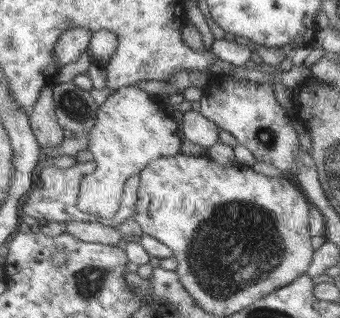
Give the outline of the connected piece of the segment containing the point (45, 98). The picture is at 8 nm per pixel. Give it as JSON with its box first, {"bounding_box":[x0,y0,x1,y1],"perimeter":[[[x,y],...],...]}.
{"bounding_box":[28,85,65,148],"perimeter":[[[53,85],[41,88],[37,101],[28,111],[33,135],[35,135],[41,147],[47,146],[47,148],[61,143],[63,138],[65,138],[64,129],[59,126],[55,116],[53,88]]]}

